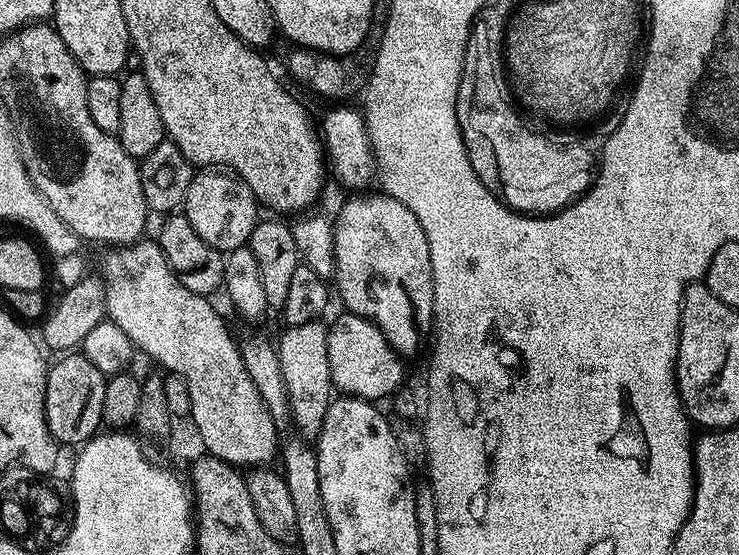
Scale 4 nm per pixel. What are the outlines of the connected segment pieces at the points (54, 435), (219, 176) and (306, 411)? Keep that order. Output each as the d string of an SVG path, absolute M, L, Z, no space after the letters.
M64 354L56 365L47 369L44 377L44 421L48 423L48 434L53 441L60 444L76 444L83 446L101 431L100 419L106 409L107 386L106 376L100 372L94 362L87 359L83 354Z
M204 170L193 175L190 186L186 190L186 198L182 205L182 215L192 224L192 229L221 254L232 252L235 248L247 245L254 226L258 223L256 195L246 186L246 182L235 174L224 170Z
M311 320L305 324L289 324L283 329L285 332L281 334L280 340L275 341L278 362L282 362L282 378L286 382L292 418L296 427L301 429L310 441L317 439L316 435L324 424L324 411L330 408L332 392L334 393L330 366L326 358L328 328L322 325L320 320Z

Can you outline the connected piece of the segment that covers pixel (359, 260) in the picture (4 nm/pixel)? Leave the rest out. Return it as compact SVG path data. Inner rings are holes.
M379 195L366 200L348 200L341 206L340 213L334 216L334 268L337 278L339 276L344 283L342 296L376 296L376 288L372 288L372 292L364 292L364 284L368 284L368 268L380 268L388 288L408 284L408 288L412 288L412 296L434 296L428 239L418 218L414 218L398 198ZM360 268L364 268L364 284L360 284Z

